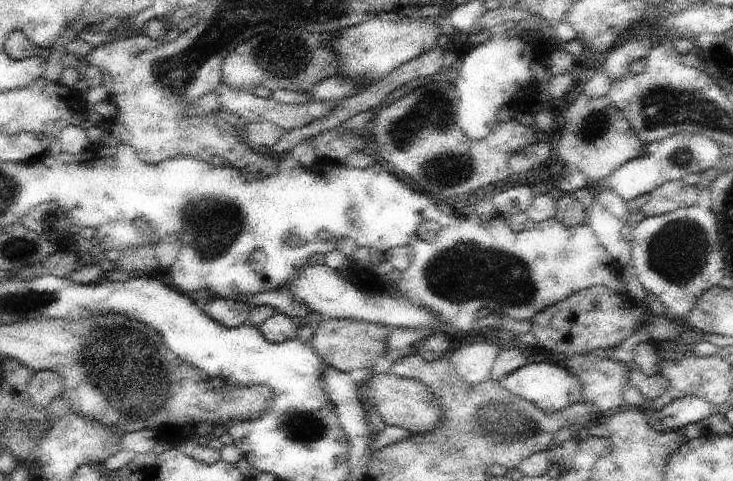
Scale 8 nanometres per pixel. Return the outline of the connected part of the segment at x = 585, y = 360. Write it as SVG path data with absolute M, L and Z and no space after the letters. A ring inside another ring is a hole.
M584 353L568 357L566 368L579 378L585 392L585 402L594 410L614 412L627 406L622 392L624 386L630 386L628 363Z

